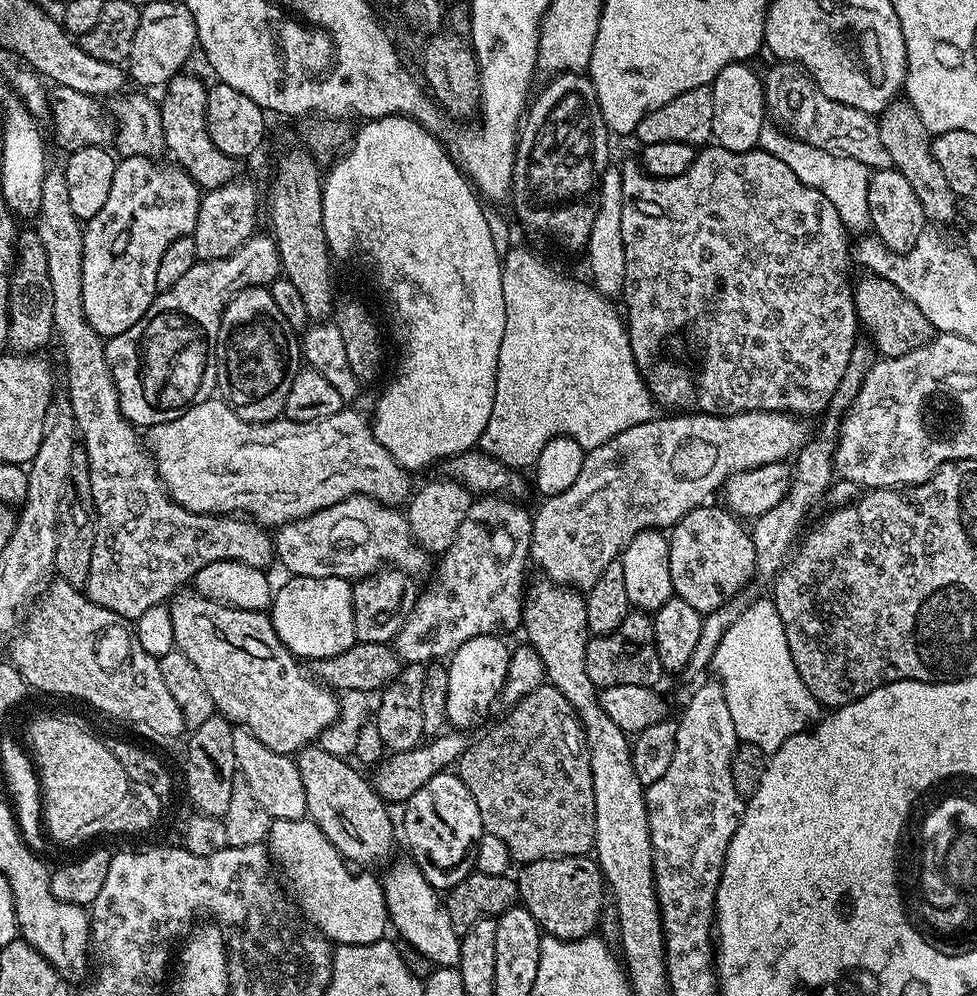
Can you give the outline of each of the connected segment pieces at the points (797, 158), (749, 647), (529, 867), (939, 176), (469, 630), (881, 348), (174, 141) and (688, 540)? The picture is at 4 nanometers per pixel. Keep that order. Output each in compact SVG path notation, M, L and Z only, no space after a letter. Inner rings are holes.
M765 122L760 127L759 147L763 151L769 152L774 158L778 158L778 162L786 162L786 166L790 166L790 170L806 186L826 194L826 198L830 198L830 202L834 202L838 214L844 219L844 223L849 229L855 230L855 228L864 227L867 229L869 227L868 181L862 176L860 180L862 166L857 160L848 160L846 164L848 168L840 168L841 157L830 154L826 150L818 150L818 146L810 146L798 138L789 136L783 128L772 122Z
M770 598L756 600L745 607L744 613L722 634L722 642L712 658L711 667L716 668L715 675L726 694L726 706L730 706L730 718L734 718L734 730L737 737L745 744L758 746L764 753L777 752L794 734L809 731L822 716L822 706L806 690L806 682L798 678L798 666L794 666L794 658L790 658L790 646L786 646L786 630L782 626L782 618L778 618L778 610Z
M591 855L546 858L525 864L519 871L514 876L519 903L547 935L560 940L581 940L597 931L604 900L606 904L606 885L600 866Z
M897 98L879 113L878 123L882 146L890 153L892 167L914 186L914 194L918 194L918 202L922 202L922 210L930 221L937 220L940 224L948 224L952 219L956 220L958 198L954 190L946 182L946 174L942 174L942 166L932 153L932 140L928 131L928 125L922 122L922 118L916 113L914 106L907 99Z
M484 494L479 498L473 499L472 508L466 514L466 518L462 519L462 526L459 526L457 537L454 538L453 545L446 549L439 557L440 565L435 565L434 574L436 572L436 581L429 586L428 589L421 591L416 597L416 605L414 610L410 610L410 618L406 618L406 622L402 626L402 630L398 630L394 647L396 653L400 655L404 664L422 664L429 665L433 662L443 661L445 658L451 657L453 652L457 652L466 642L470 642L470 638L475 636L494 636L497 634L505 634L504 632L512 632L521 627L522 624L522 588L520 592L520 583L524 580L524 566L528 566L530 562L530 553L532 550L532 517L531 511L527 512L520 504L515 504L512 500L507 500L504 494Z
M864 274L861 280L857 279L854 284L852 294L856 303L856 319L861 329L868 328L867 339L870 341L873 349L881 357L901 356L918 346L928 343L934 335L932 323L890 282L881 276Z
M181 74L168 81L163 89L164 101L159 101L162 118L162 134L167 155L177 160L179 171L184 172L202 190L218 188L228 184L241 175L241 161L234 156L222 154L218 146L214 146L214 138L210 138L206 126L206 102L208 88L196 76Z
M701 506L690 510L684 517L673 524L670 535L667 537L670 550L670 578L672 579L672 590L675 595L682 598L682 602L690 602L694 610L701 614L713 612L726 598L737 595L736 592L748 579L752 580L755 570L755 554L752 545L752 537L747 527L737 517L733 516L727 508L717 506L708 508Z

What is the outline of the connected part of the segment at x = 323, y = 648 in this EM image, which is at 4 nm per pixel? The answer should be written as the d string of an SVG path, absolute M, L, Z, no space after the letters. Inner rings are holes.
M293 575L280 589L275 589L270 615L278 638L293 656L304 662L342 654L342 650L350 650L350 646L358 642L354 634L352 584L342 577L310 578Z

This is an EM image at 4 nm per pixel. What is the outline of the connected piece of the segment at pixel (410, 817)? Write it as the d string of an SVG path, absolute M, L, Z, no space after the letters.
M445 770L430 778L422 790L406 801L402 811L402 836L408 839L408 848L412 851L410 859L437 892L447 893L449 888L458 886L462 878L476 871L478 844L485 833L482 814L478 814L478 802L474 802L470 790L466 790L455 771Z

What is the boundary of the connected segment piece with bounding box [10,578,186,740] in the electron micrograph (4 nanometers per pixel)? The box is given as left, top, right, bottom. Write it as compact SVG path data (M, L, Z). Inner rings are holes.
M61 578L53 579L44 589L43 595L36 600L30 615L24 620L22 631L11 638L10 648L10 663L22 674L29 689L37 688L40 692L85 700L90 707L160 740L168 740L185 731L182 710L178 710L178 702L174 702L170 690L166 690L166 682L162 682L160 661L142 648L135 627L123 616L114 614L114 610L98 606L79 587Z

